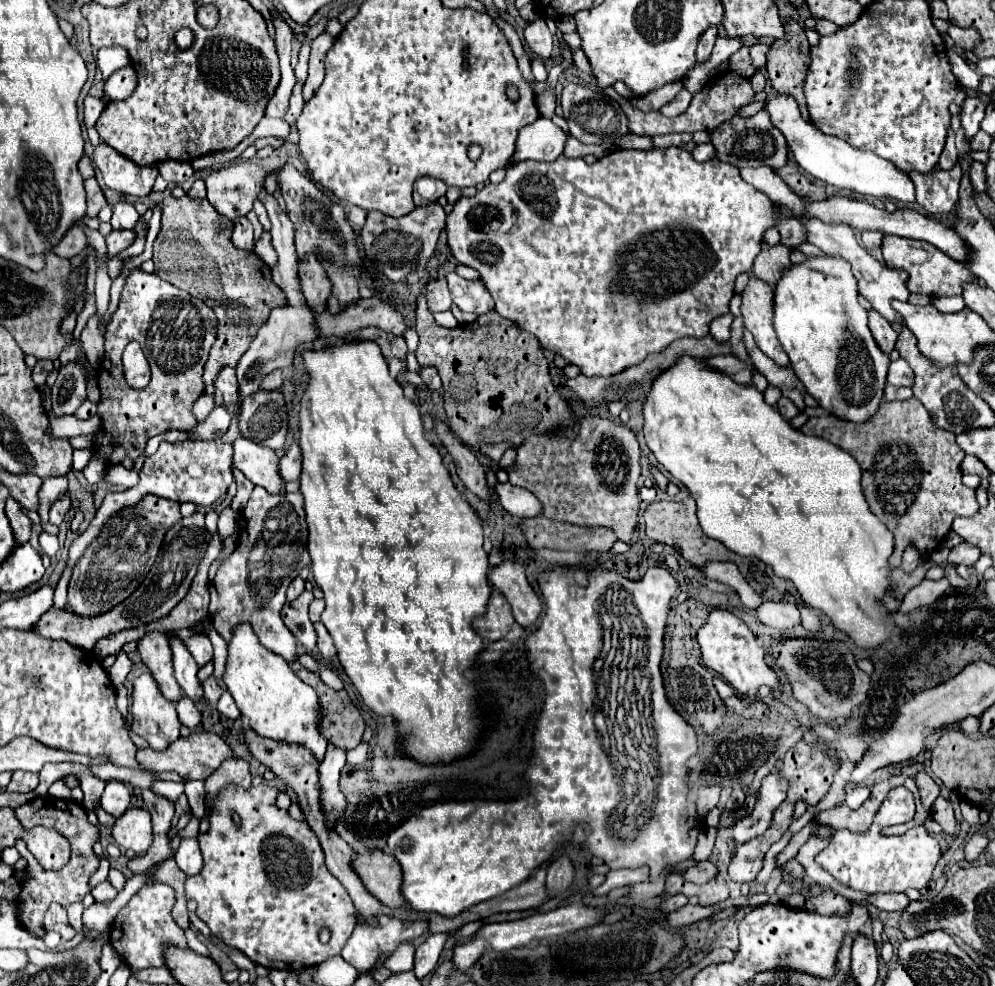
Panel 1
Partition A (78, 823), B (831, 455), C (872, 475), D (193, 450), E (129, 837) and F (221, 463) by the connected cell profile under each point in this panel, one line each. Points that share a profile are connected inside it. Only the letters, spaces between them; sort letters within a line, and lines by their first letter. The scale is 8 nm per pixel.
A
B
C
D F
E

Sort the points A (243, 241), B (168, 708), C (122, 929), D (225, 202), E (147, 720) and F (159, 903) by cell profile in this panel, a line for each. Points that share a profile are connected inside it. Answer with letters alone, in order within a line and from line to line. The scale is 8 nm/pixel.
A
B E
C F
D

